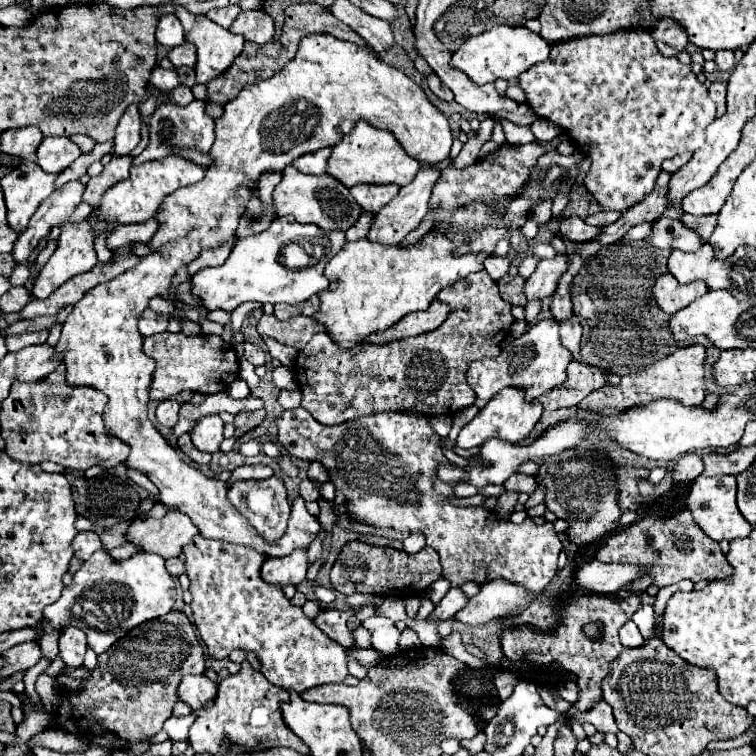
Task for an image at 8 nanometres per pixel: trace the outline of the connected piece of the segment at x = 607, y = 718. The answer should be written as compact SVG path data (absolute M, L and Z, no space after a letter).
M601 699L599 703L595 703L589 711L579 711L575 713L571 719L571 723L591 723L597 727L597 731L601 733L617 733L617 725L615 725L615 719L613 719L613 713L611 713L611 707L605 699Z

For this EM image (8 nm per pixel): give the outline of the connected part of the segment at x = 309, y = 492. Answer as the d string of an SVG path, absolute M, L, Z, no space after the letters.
M305 479L305 481L301 483L299 493L301 493L301 497L303 497L305 501L317 501L317 499L319 499L319 493L317 493L317 489L313 487L313 483L311 483L309 479Z

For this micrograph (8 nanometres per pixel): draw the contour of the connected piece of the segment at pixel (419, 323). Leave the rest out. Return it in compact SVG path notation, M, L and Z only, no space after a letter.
M435 299L425 311L415 311L411 315L405 315L393 327L389 327L385 331L379 331L379 333L373 333L365 341L383 345L383 343L391 343L391 341L397 341L397 339L429 333L429 331L437 329L447 319L447 313L449 313L449 307Z

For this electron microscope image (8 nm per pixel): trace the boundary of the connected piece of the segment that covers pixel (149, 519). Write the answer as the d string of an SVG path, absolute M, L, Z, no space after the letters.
M155 503L151 511L133 519L127 539L147 553L157 553L165 559L179 557L183 545L187 545L199 529L181 511L173 511L163 503Z

